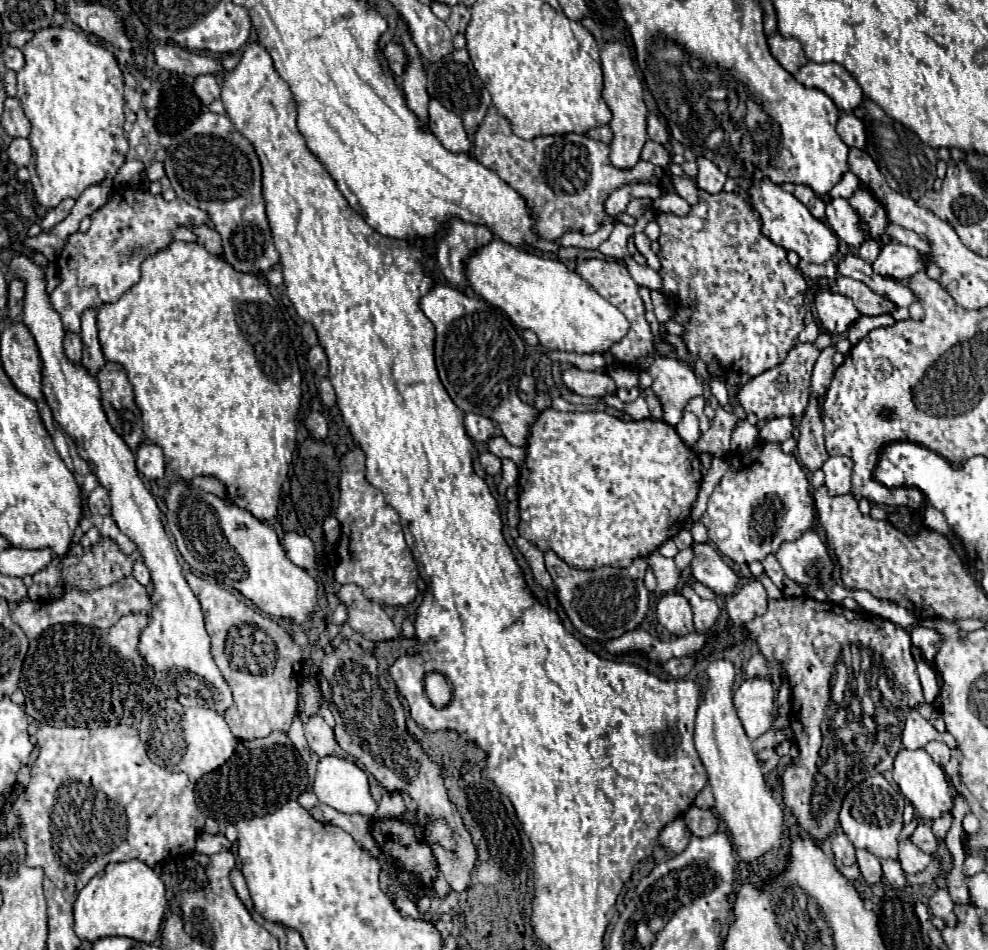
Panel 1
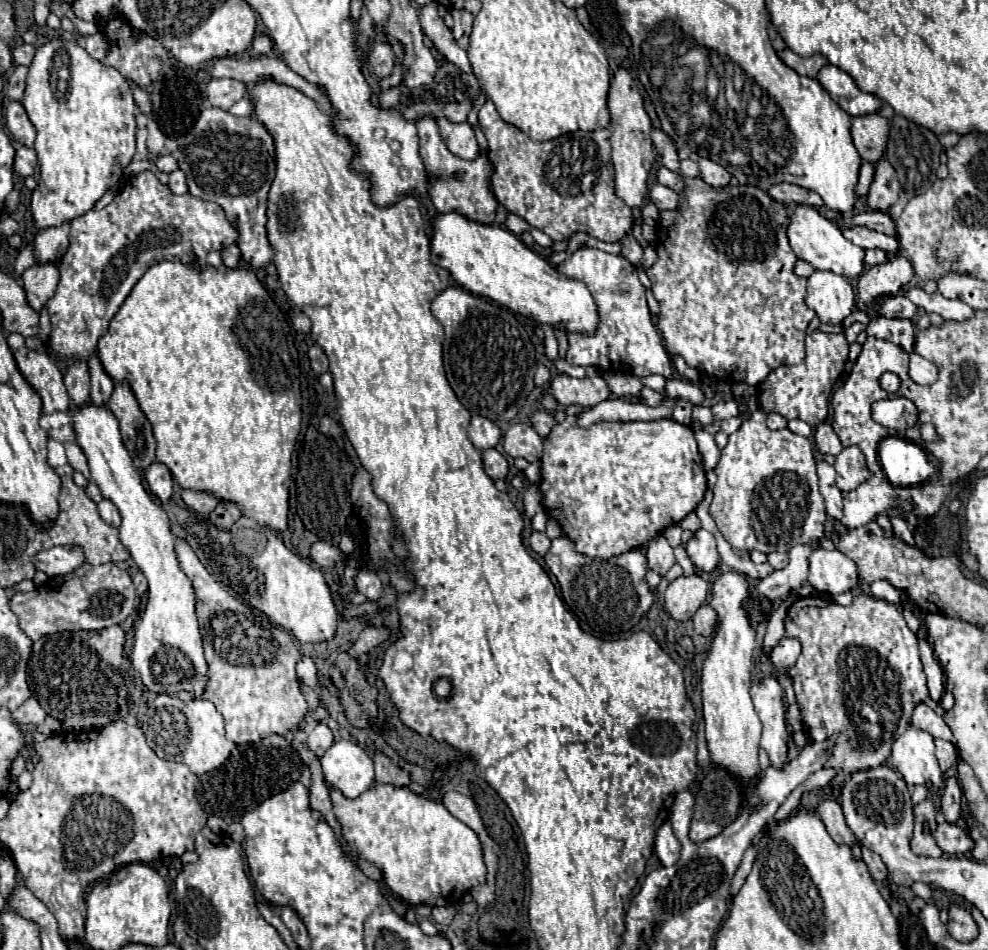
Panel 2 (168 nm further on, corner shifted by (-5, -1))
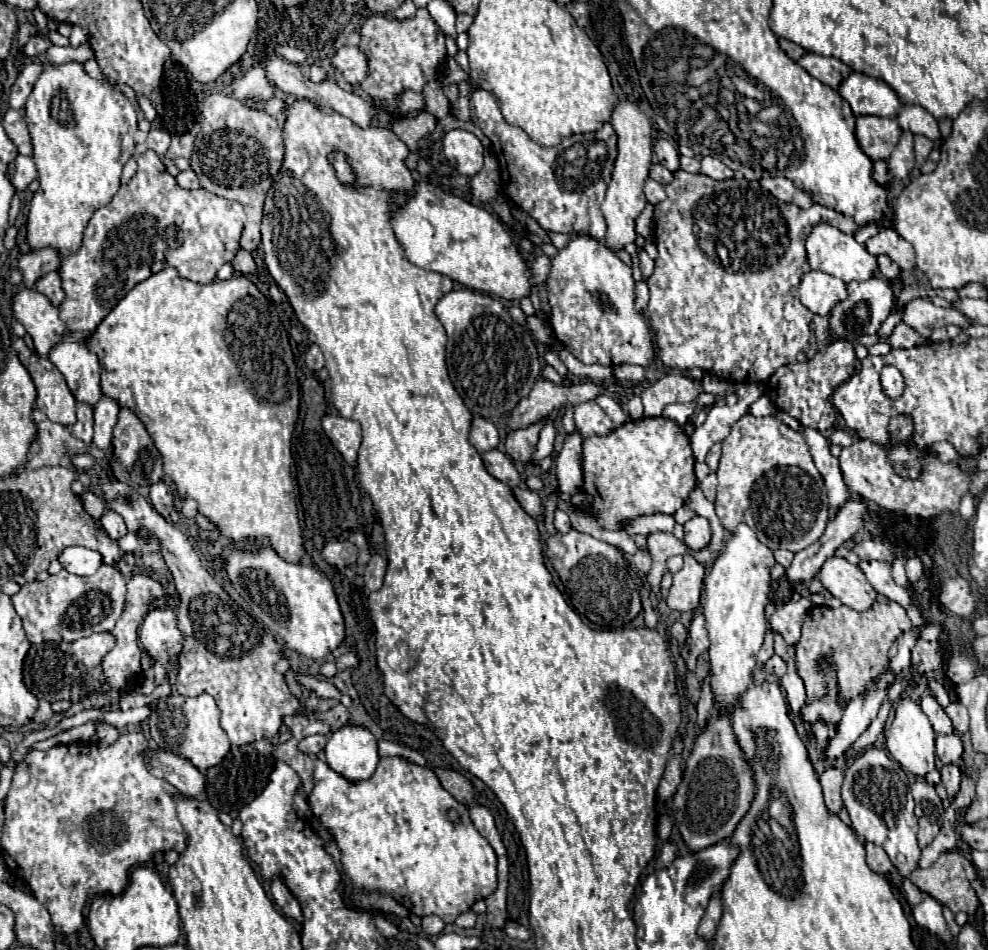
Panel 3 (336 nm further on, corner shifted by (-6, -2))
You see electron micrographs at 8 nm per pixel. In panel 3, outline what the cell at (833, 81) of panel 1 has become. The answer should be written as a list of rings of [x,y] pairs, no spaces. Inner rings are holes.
[[[850,72],[836,92],[850,104],[856,116],[872,114],[894,118],[902,108],[898,96],[886,82],[858,72]]]

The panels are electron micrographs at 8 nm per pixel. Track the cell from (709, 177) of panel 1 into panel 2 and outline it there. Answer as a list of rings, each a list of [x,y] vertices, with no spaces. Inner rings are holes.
[[[701,159],[699,171],[701,171],[701,179],[709,183],[711,187],[725,187],[731,181],[731,175],[721,165],[713,163],[711,159]]]

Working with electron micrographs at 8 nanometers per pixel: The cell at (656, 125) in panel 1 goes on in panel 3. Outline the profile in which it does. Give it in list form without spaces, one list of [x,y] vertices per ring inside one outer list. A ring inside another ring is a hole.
[[[664,138],[656,140],[656,144],[654,144],[654,154],[656,154],[658,162],[664,164],[670,172],[676,172],[676,170],[680,168],[680,164],[678,164],[680,154],[678,154],[676,146],[674,146],[670,140],[664,140]]]

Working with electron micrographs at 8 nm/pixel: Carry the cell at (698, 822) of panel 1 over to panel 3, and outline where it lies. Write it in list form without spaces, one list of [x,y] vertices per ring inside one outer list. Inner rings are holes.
[[[724,712],[712,716],[704,732],[694,742],[682,782],[672,798],[674,820],[686,846],[692,852],[698,852],[724,838],[730,838],[754,802],[754,788],[754,772],[750,764],[746,764],[742,748],[738,748],[738,742],[734,740],[730,718]]]

